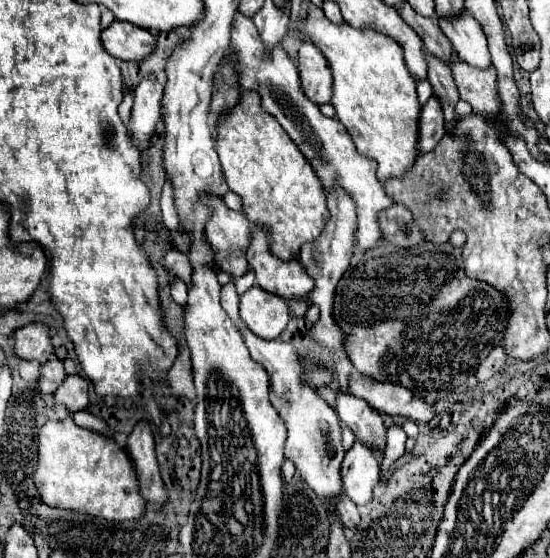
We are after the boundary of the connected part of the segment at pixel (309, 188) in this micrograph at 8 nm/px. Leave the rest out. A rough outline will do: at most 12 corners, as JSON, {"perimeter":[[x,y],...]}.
{"perimeter":[[255,91],[217,153],[271,251],[297,259],[329,221],[311,163]]}

